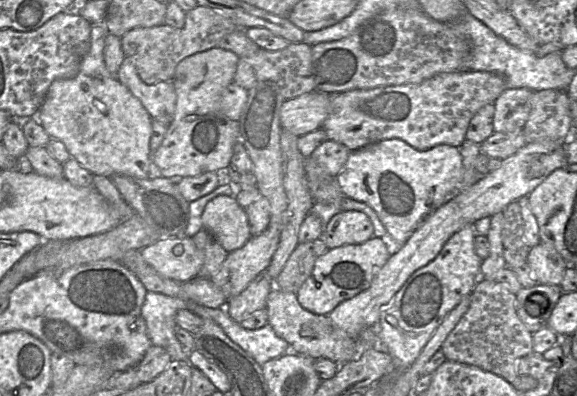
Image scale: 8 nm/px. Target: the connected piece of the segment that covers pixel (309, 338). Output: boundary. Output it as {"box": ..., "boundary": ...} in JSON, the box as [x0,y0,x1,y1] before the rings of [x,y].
{"box":[265,287,360,364],"boundary":[[[274,287],[267,297],[265,309],[268,314],[268,324],[297,354],[306,355],[312,359],[328,358],[343,364],[354,359],[360,352],[360,343],[357,339],[337,328],[328,315],[314,314],[304,309],[294,293]]]}

